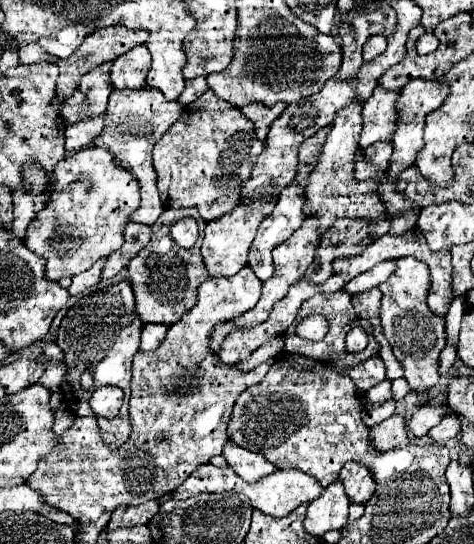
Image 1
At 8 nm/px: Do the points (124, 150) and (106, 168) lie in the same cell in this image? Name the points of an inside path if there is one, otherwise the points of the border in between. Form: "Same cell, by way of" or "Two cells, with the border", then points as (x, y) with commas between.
Two cells, with the border (92, 145), (108, 150), (119, 166), (131, 172), (138, 180), (140, 191)

